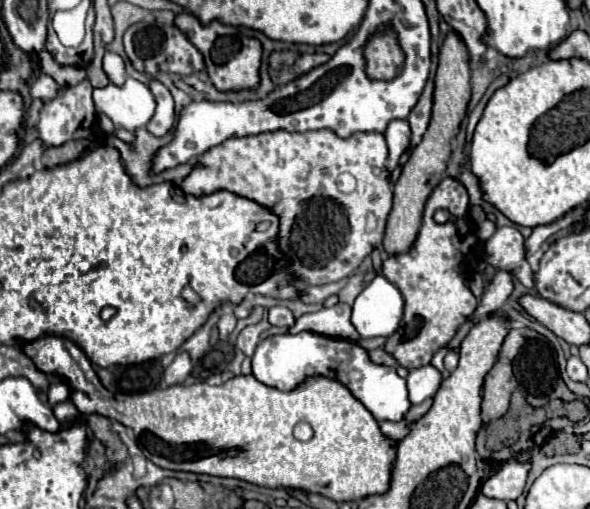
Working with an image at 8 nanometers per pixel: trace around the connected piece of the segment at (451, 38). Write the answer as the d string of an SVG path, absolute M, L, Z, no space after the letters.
M448 32L444 44L440 46L440 64L436 72L436 88L434 88L434 110L432 120L428 124L422 142L412 150L410 160L404 164L404 170L394 186L394 206L386 222L384 234L384 252L388 256L396 256L408 252L414 246L418 236L418 228L422 222L424 204L434 190L434 186L444 178L446 164L450 160L450 142L460 132L460 122L466 116L466 106L470 102L470 58L464 42L456 32Z

